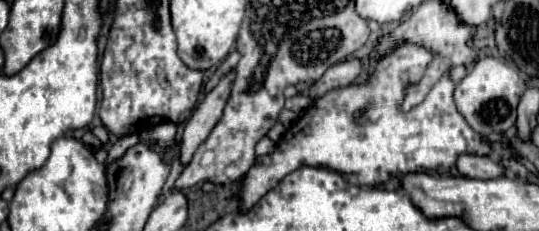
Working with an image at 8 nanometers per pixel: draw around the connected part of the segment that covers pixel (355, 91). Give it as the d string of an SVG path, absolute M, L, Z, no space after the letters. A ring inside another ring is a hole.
M406 43L402 47L398 47L394 53L390 53L388 57L384 57L372 75L368 75L368 79L364 83L352 83L348 87L342 89L334 89L328 91L324 97L320 97L318 101L314 101L300 119L296 119L296 123L280 137L276 151L270 155L262 155L256 157L254 167L250 167L250 171L244 175L244 181L240 185L238 195L234 197L238 203L238 211L248 211L250 207L254 207L254 203L258 203L258 199L270 191L272 187L278 185L278 181L282 181L288 173L296 171L298 167L326 167L344 175L358 175L364 169L382 169L388 173L416 173L416 171L428 171L428 173L448 173L454 165L456 159L460 155L490 155L492 153L492 145L484 135L478 135L476 131L472 131L472 127L466 123L466 119L458 113L454 99L452 99L452 91L456 87L456 83L450 79L450 73L446 71L446 87L442 87L442 93L434 93L430 95L430 101L414 107L412 111L404 113L400 109L404 93L410 85L418 83L422 79L422 75L426 73L426 67L430 65L430 61L434 59L434 53L422 45L414 45L414 43ZM362 111L360 121L356 117L356 113Z

